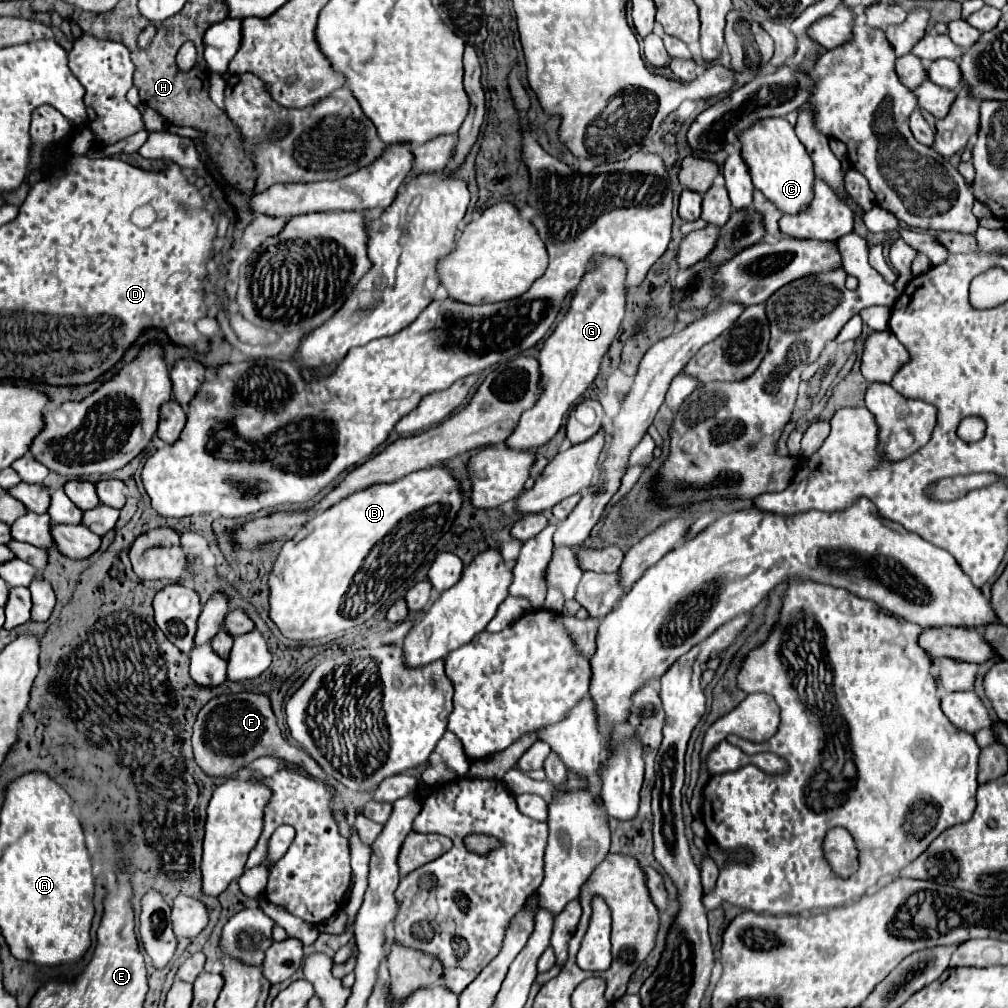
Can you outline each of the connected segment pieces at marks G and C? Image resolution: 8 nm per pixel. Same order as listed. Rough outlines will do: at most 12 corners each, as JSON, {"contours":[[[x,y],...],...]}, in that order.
{"contours":[[[596,257],[538,357],[544,391],[504,441],[538,449],[620,329],[626,267]],[[786,119],[740,137],[754,187],[798,215],[814,199],[812,161]]]}

